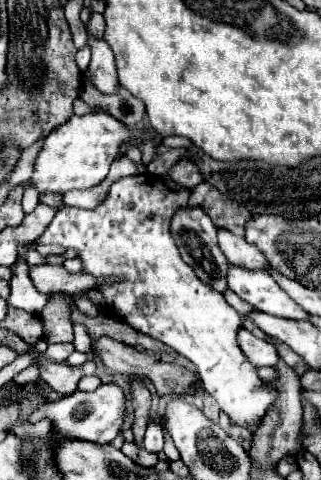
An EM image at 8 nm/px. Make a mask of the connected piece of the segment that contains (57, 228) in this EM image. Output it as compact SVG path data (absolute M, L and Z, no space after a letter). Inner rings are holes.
M146 174L138 178L122 178L112 184L108 198L94 210L74 206L60 208L44 234L38 236L32 244L56 244L64 250L76 248L78 258L82 260L82 274L102 280L96 288L104 296L106 316L124 320L138 332L150 334L152 338L174 348L180 356L188 358L196 366L206 392L214 396L220 410L226 412L240 426L250 428L266 414L266 410L274 402L274 390L264 386L264 382L256 374L256 366L252 366L238 348L236 332L242 326L240 314L224 300L220 292L216 292L196 276L196 272L180 258L180 252L170 236L170 216L174 214L174 208L178 208L178 204L188 202L188 194L190 190L168 190L158 176L152 176L152 180ZM106 278L114 278L114 282L108 284L104 282Z

